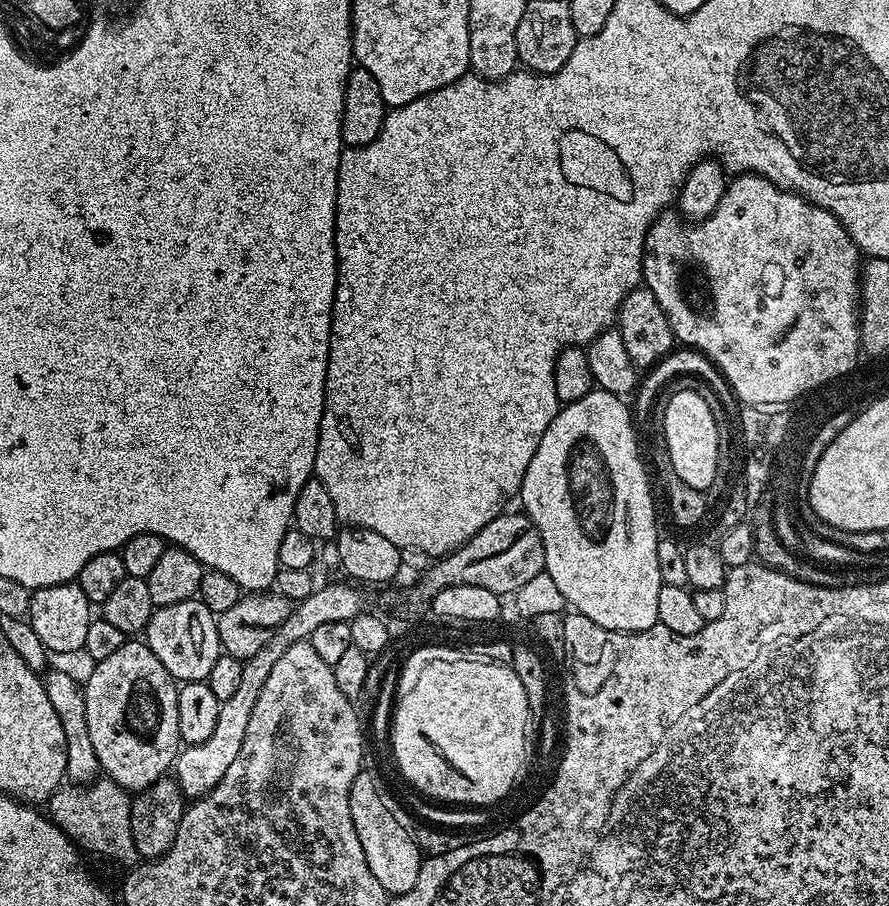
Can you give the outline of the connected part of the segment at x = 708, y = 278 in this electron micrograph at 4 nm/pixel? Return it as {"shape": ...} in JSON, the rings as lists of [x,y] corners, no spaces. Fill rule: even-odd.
{"shape":[[[740,174],[729,179],[728,188],[722,194],[722,202],[718,202],[714,214],[710,214],[705,220],[689,226],[675,211],[661,212],[657,220],[652,223],[644,243],[642,284],[643,287],[652,291],[654,298],[658,298],[658,306],[662,306],[662,310],[670,322],[673,337],[681,345],[702,353],[702,346],[722,344],[722,364],[715,364],[716,369],[729,380],[734,374],[734,370],[738,368],[740,392],[744,392],[744,376],[768,376],[768,380],[774,380],[768,400],[784,400],[802,393],[809,385],[819,384],[830,376],[836,376],[838,372],[844,372],[845,368],[852,364],[853,352],[858,342],[853,313],[860,306],[861,267],[862,253],[860,249],[850,238],[850,234],[844,229],[842,222],[838,222],[838,218],[834,218],[834,214],[830,210],[817,204],[811,204],[805,196],[800,196],[797,192],[787,192],[774,186],[774,182],[770,182],[765,176]]]}

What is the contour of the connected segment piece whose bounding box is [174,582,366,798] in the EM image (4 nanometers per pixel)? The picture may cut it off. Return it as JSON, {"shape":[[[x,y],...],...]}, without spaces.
{"shape":[[[321,583],[307,598],[293,607],[290,618],[286,618],[286,622],[282,622],[282,626],[276,628],[270,642],[266,642],[266,646],[262,646],[262,650],[258,650],[254,658],[243,661],[242,679],[235,694],[220,702],[214,734],[210,734],[206,742],[181,747],[176,756],[174,779],[185,798],[207,796],[214,790],[214,786],[218,786],[218,782],[222,782],[222,774],[230,770],[234,758],[238,758],[238,750],[242,750],[242,738],[246,738],[246,725],[250,722],[250,710],[254,710],[254,702],[274,662],[278,662],[278,658],[282,658],[282,654],[290,646],[294,646],[294,642],[306,640],[310,634],[314,634],[314,629],[318,626],[323,626],[326,622],[348,622],[358,613],[365,611],[366,604],[359,592],[361,589],[351,583],[343,583],[324,585]]]}

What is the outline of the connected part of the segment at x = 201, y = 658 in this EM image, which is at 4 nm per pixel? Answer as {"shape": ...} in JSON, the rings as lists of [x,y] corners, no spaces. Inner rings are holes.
{"shape":[[[198,598],[157,607],[146,629],[146,643],[177,682],[207,681],[214,662],[222,654],[216,616]]]}

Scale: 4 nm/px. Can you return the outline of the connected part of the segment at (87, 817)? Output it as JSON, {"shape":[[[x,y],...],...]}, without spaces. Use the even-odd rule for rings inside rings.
{"shape":[[[97,778],[83,786],[61,786],[46,802],[52,823],[71,838],[85,853],[105,856],[132,866],[141,859],[131,837],[130,812],[133,797],[110,779]],[[49,808],[49,809],[48,809]],[[52,811],[52,812],[51,812]],[[88,851],[88,852],[87,852]]]}

